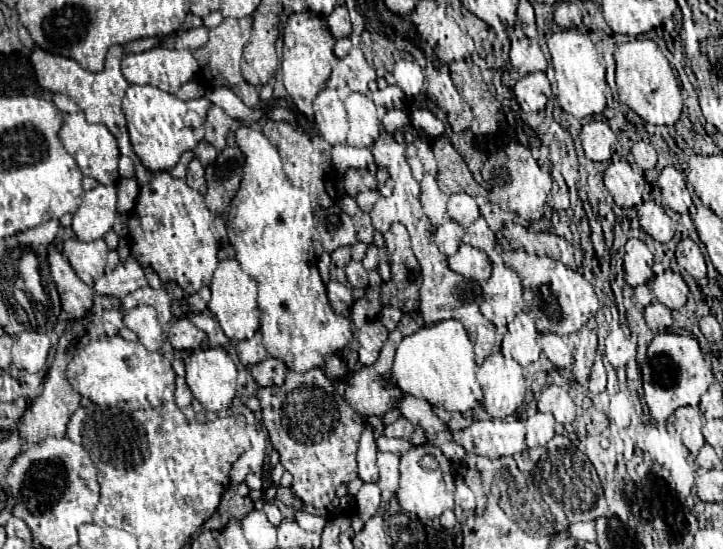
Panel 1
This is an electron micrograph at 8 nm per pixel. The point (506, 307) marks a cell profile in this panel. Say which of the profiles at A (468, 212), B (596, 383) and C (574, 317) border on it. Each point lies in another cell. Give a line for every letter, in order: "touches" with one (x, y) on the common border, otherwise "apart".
A: apart
B: apart
C: touches (519, 278)

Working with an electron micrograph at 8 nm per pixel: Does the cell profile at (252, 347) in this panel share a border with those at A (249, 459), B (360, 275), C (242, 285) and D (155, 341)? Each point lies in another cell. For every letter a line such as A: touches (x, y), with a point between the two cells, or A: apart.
A: apart
B: apart
C: touches (248, 338)
D: apart

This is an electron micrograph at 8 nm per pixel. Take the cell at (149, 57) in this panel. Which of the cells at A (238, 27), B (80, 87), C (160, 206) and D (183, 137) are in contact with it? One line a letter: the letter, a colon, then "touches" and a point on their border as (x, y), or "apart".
A: touches (197, 63)
B: touches (121, 70)
C: apart
D: touches (154, 87)

